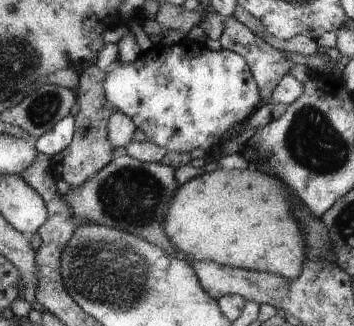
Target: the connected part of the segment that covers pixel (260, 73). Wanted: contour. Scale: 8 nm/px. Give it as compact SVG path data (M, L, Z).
M234 16L228 17L224 27L219 39L222 49L239 53L246 60L252 77L258 82L262 98L270 100L280 80L290 73L292 60L264 42Z

